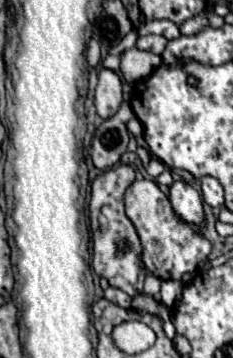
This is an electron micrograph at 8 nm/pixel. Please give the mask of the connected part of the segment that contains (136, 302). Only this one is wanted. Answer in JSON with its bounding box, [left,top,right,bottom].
[131,293,175,340]

